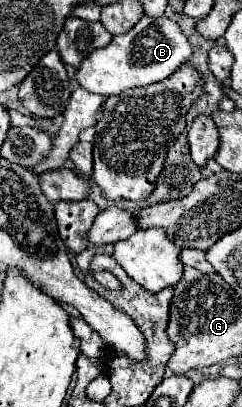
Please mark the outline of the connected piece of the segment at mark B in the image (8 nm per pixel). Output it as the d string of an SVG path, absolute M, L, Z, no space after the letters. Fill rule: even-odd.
M143 16L127 34L113 36L109 46L103 46L87 56L77 68L75 80L81 88L93 94L113 96L129 88L149 86L169 78L183 62L189 60L189 56L191 44L187 44L187 38L173 20L167 20L165 16L161 20L151 20L149 16Z

